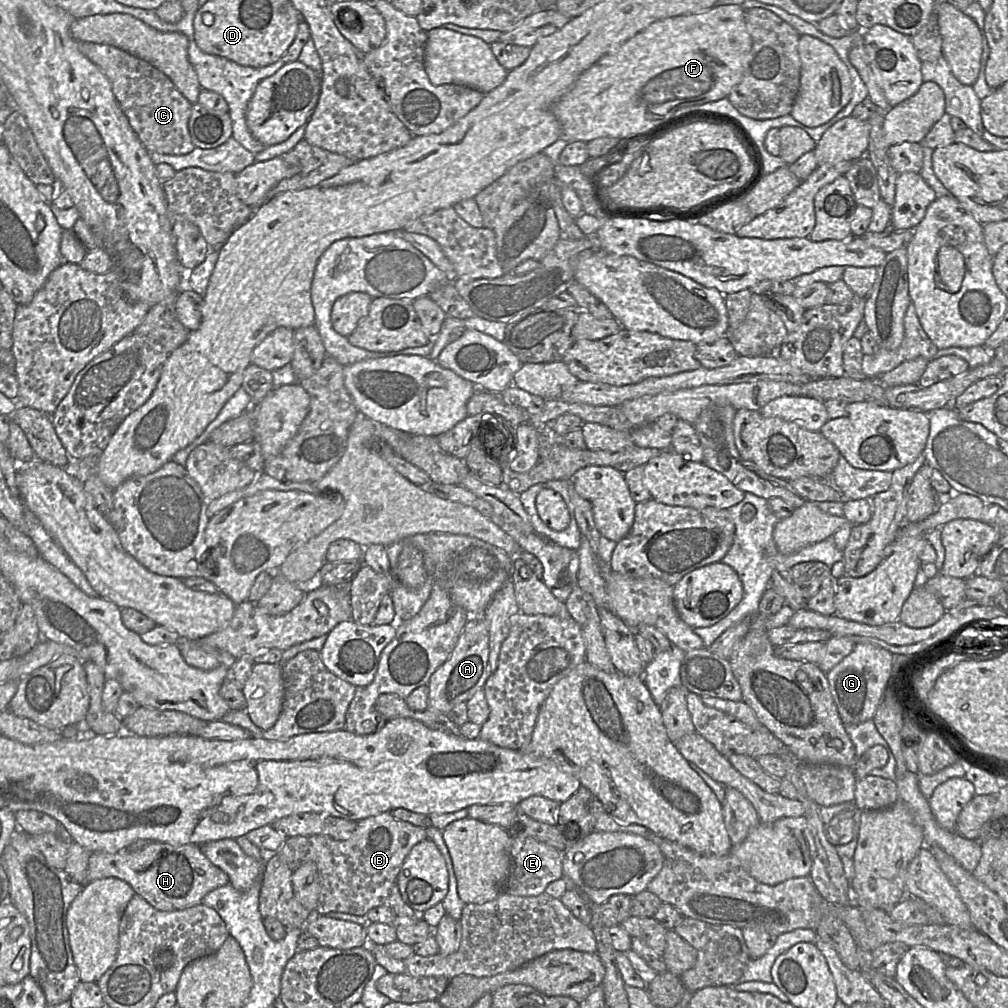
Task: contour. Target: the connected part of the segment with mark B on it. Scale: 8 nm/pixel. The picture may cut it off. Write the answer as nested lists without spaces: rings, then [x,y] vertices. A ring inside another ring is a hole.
[[[384,812],[358,821],[356,829],[347,840],[336,841],[321,835],[287,837],[275,854],[278,854],[293,872],[306,862],[316,863],[321,889],[314,914],[327,915],[332,912],[342,912],[365,916],[375,907],[388,905],[390,890],[396,883],[404,860],[411,849],[425,839],[428,839],[426,829],[398,820],[390,812]]]

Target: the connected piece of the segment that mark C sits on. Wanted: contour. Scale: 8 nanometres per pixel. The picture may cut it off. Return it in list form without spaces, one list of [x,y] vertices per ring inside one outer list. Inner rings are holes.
[[[77,40],[77,46],[108,78],[122,111],[148,152],[184,155],[194,150],[188,129],[192,104],[168,76],[150,63],[111,45]]]

